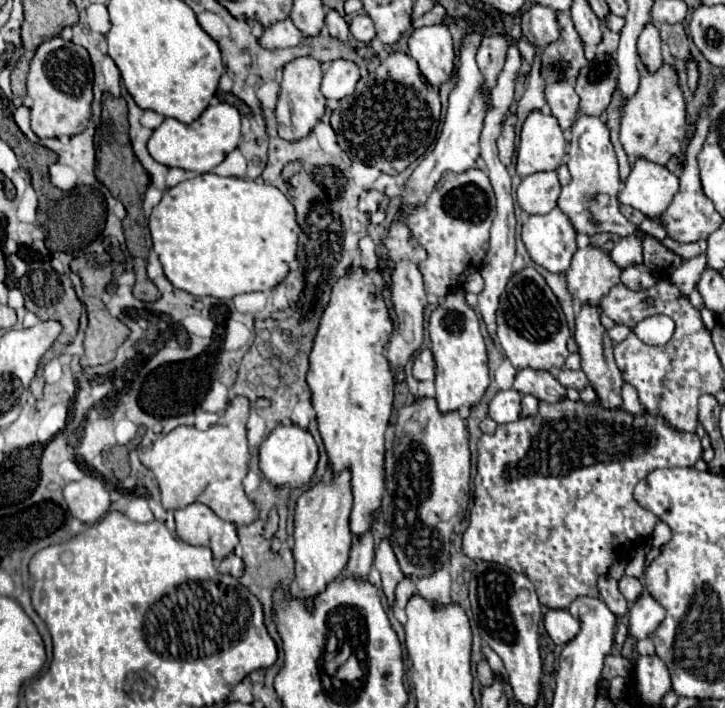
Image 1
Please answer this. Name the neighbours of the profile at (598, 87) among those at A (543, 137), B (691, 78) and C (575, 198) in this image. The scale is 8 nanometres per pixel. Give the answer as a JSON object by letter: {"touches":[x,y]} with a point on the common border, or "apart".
{"A":"apart","B":"apart","C":{"touches":[591,115]}}

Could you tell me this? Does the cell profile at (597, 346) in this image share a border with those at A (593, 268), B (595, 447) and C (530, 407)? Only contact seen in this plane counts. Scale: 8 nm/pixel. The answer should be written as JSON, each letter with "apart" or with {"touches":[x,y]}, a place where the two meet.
{"A":{"touches":[591,304]},"B":{"touches":[606,409]},"C":"apart"}

